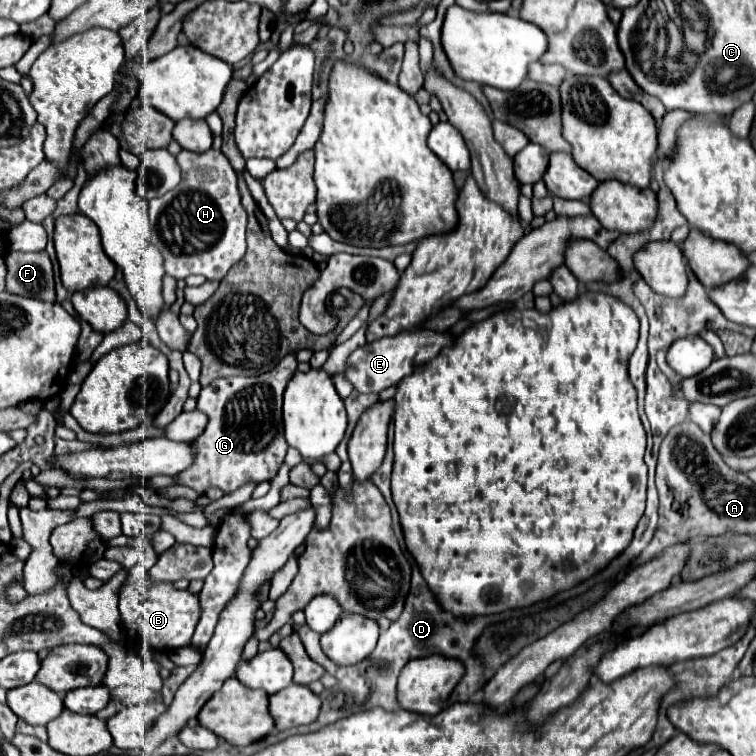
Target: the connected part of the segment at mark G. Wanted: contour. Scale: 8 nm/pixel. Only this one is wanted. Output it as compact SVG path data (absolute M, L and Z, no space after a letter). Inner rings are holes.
M287 355L279 367L265 375L215 379L215 383L203 387L197 399L197 409L203 411L209 421L205 431L191 443L195 455L191 467L175 475L175 481L183 487L195 489L200 495L211 487L219 487L225 495L229 495L247 483L273 479L289 447L283 437L281 403L283 391L295 369L295 355Z

